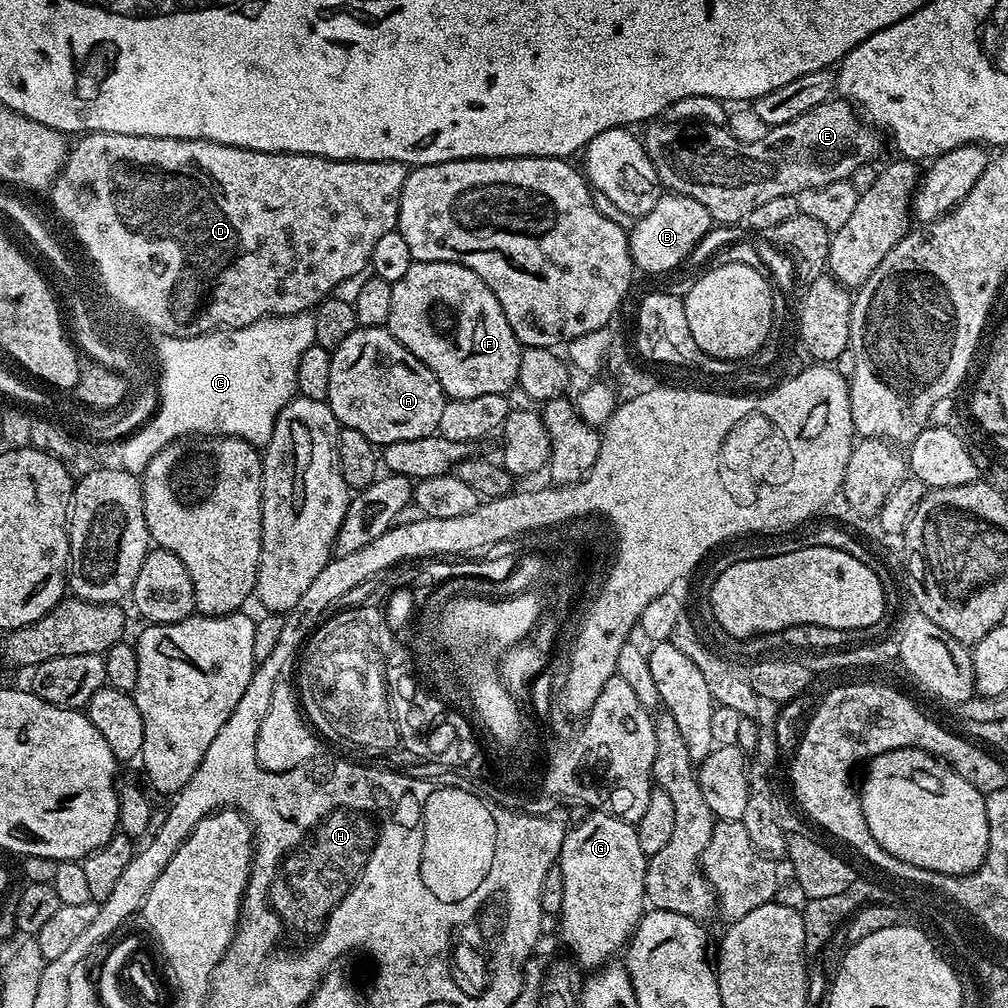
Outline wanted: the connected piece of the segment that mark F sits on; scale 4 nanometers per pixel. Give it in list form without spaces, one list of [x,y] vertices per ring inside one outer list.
[[[414,262],[409,269],[406,270],[400,281],[392,284],[392,297],[390,298],[390,318],[386,325],[392,337],[397,340],[407,352],[414,354],[414,358],[418,358],[421,362],[431,370],[434,378],[438,378],[438,382],[442,386],[445,397],[448,398],[478,398],[478,394],[498,394],[499,392],[507,393],[508,387],[516,384],[516,375],[518,374],[518,362],[520,361],[520,353],[522,345],[516,339],[514,330],[510,330],[510,322],[506,322],[506,314],[502,314],[502,306],[498,302],[498,298],[494,298],[494,294],[490,290],[490,286],[486,286],[486,282],[482,282],[482,278],[478,278],[478,274],[474,274],[474,270],[470,270],[461,264],[454,262]]]

